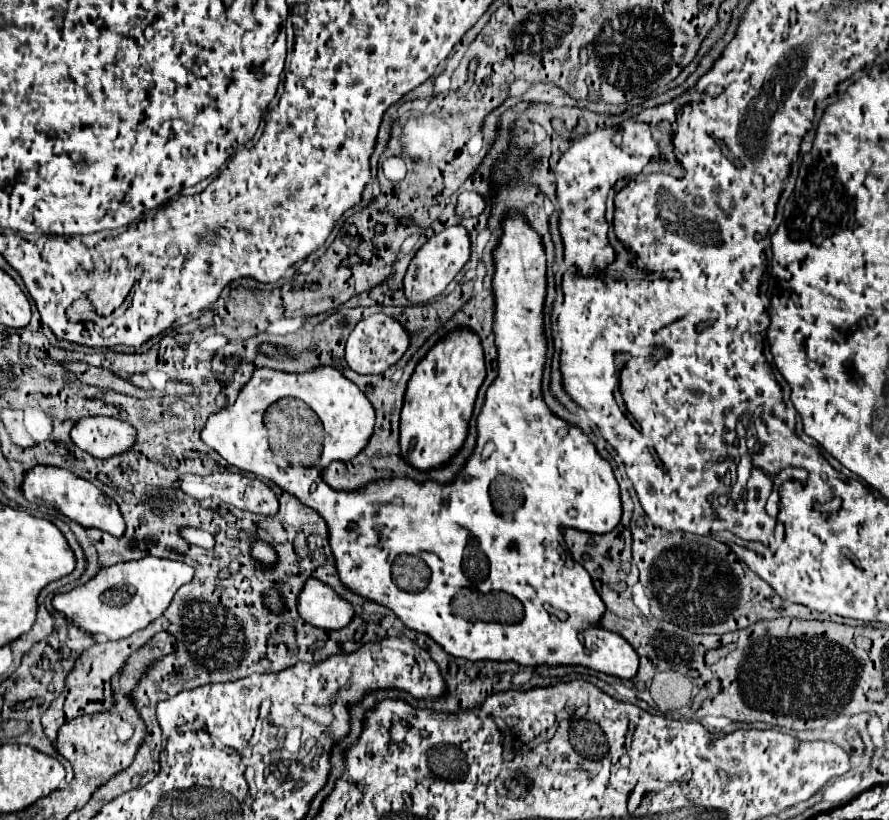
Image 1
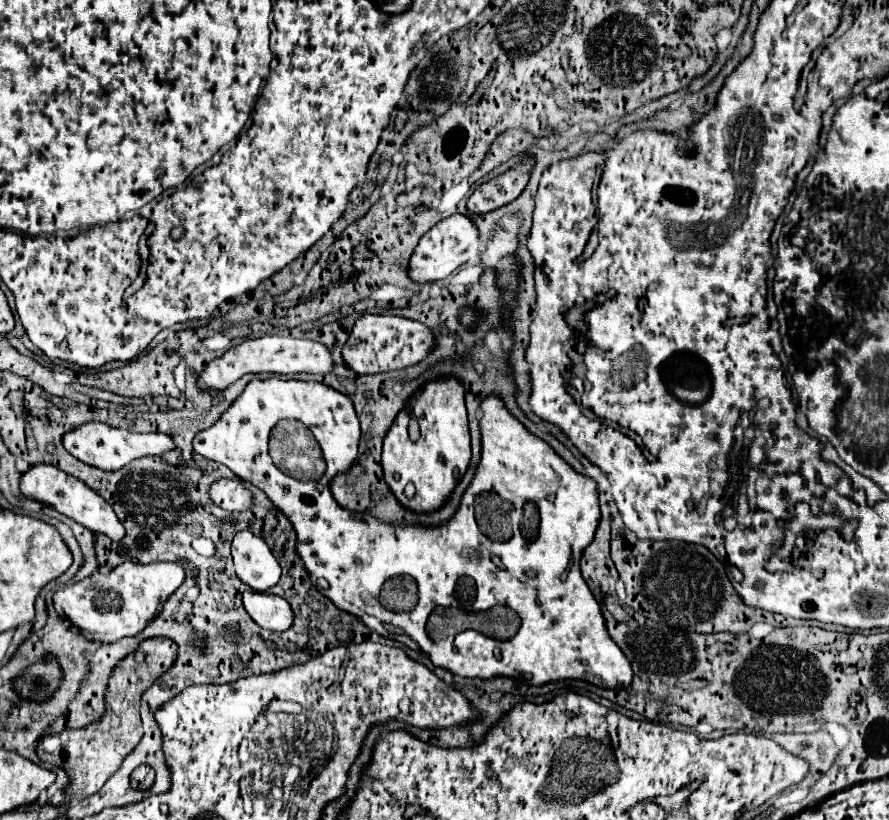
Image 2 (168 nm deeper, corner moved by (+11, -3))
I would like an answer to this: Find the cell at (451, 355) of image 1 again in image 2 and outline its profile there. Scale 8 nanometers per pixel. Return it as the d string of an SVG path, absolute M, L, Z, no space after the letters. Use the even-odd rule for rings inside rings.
M440 378L430 380L422 386L420 396L410 396L394 424L390 426L384 448L382 448L382 468L386 476L386 484L392 488L396 498L410 510L416 512L432 512L438 510L444 500L450 496L466 466L470 462L470 432L466 420L464 406L464 386L456 378ZM410 414L418 418L420 438L416 442L408 436L408 420ZM412 482L416 486L416 494L408 498L404 494L406 484Z

